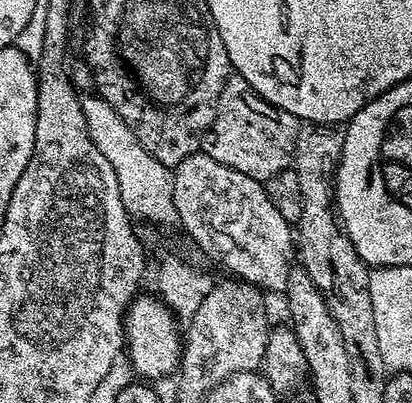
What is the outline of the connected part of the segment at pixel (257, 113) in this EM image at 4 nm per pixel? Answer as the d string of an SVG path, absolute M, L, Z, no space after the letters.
M270 103L259 108L237 107L237 111L233 111L233 119L245 119L245 111L253 111L253 119L261 119L261 131L245 131L245 127L233 127L233 131L225 131L225 123L221 123L221 127L212 127L211 133L206 134L204 150L215 161L262 181L275 177L280 171L290 170L299 120Z

